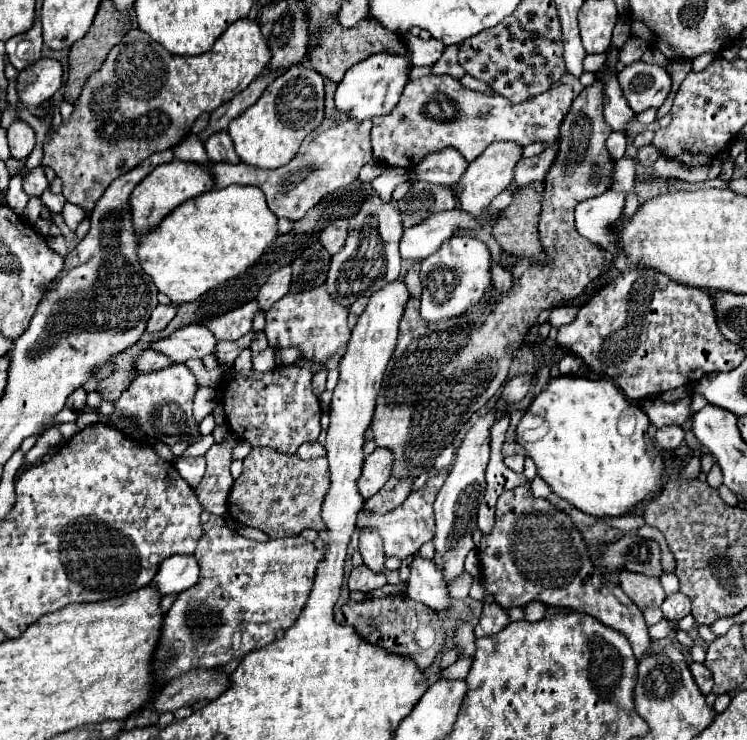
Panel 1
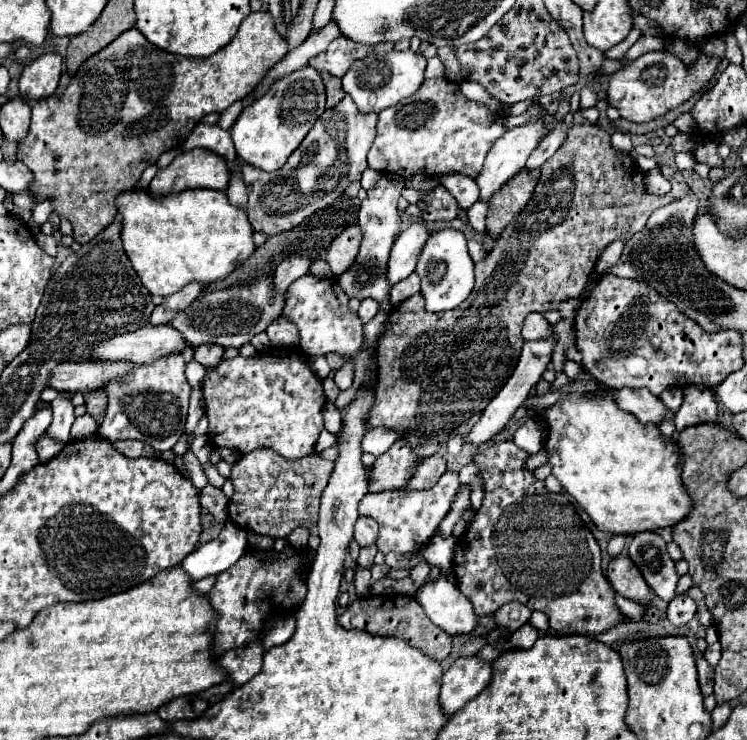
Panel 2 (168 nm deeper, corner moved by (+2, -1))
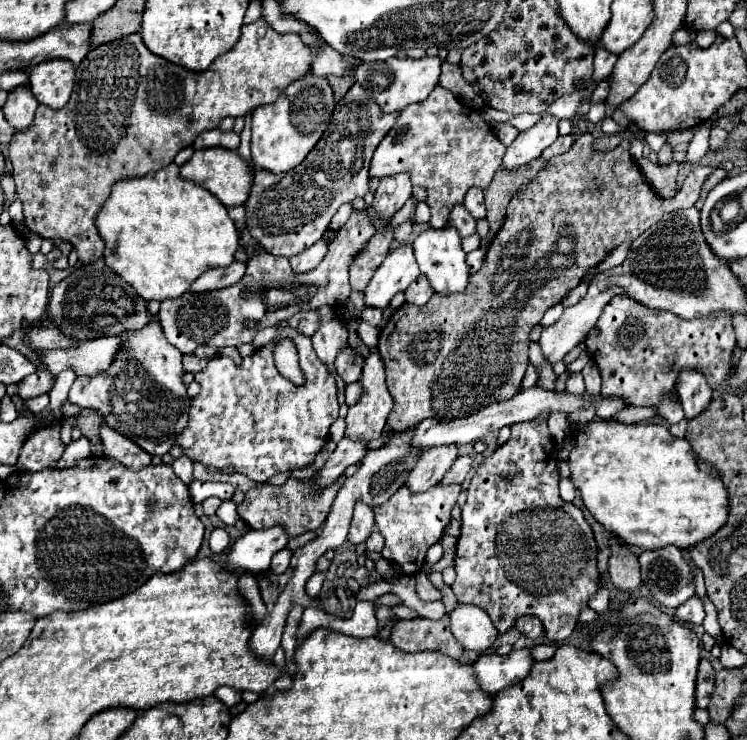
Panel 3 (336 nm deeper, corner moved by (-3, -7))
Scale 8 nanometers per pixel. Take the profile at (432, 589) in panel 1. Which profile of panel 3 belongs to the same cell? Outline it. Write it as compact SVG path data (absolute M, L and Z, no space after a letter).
M462 602L456 604L456 608L448 614L448 618L454 638L466 650L474 650L482 654L486 648L494 644L498 636L498 630L494 628L488 614L472 604L462 604Z

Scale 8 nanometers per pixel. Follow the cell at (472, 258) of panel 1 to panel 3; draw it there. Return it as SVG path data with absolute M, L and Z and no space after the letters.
M428 228L414 240L414 254L420 266L420 272L428 278L436 294L462 294L466 290L470 268L466 264L466 252L462 250L460 236L454 228Z

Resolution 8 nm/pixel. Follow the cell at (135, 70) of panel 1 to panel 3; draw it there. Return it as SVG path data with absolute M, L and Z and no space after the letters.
M264 18L242 26L238 44L230 52L218 56L212 66L202 72L202 82L196 72L178 68L152 54L144 46L140 34L130 34L90 50L76 68L76 82L68 104L60 110L40 106L34 124L24 132L16 132L10 140L8 156L16 190L24 206L26 226L42 238L52 238L54 244L58 240L72 242L84 264L98 260L106 246L94 218L110 196L114 182L166 168L182 148L190 146L202 132L216 128L222 118L238 118L248 110L274 102L290 82L302 78L310 70L310 64L310 52L300 34L280 34L270 28Z

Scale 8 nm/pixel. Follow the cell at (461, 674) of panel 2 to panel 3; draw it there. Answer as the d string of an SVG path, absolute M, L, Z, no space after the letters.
M512 650L506 656L498 654L482 654L474 664L474 676L480 688L494 696L506 686L512 686L520 680L524 680L530 672L532 666L532 656L530 650Z

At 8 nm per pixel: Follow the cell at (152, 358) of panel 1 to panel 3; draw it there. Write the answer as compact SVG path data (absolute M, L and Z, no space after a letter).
M38 370L20 382L18 396L26 400L26 398L36 398L40 394L48 394L54 388L54 380L56 376L50 374L48 370Z

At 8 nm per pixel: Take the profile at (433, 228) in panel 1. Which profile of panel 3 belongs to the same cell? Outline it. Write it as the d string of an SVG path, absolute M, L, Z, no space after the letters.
M400 244L396 250L392 250L386 260L380 264L380 268L376 270L374 278L370 280L368 288L364 290L364 298L366 298L366 306L374 306L374 308L386 308L390 304L390 300L398 294L404 292L416 278L420 276L416 258L414 258L414 250L410 244Z

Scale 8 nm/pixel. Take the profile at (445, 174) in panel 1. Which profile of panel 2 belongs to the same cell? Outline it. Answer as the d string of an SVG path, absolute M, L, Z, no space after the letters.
M449 174L445 178L439 178L441 184L447 186L447 190L455 196L459 206L463 210L469 210L479 200L479 186L473 178L461 176L461 174Z

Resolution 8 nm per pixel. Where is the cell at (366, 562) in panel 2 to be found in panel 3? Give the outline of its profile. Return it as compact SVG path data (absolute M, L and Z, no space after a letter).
M374 528L372 534L370 534L370 540L366 540L366 552L368 554L378 554L382 548L384 548L382 534L378 532L378 528Z

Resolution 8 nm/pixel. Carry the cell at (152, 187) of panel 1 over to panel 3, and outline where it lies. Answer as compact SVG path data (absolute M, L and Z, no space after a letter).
M208 148L208 150L196 150L194 156L184 166L180 166L180 178L200 184L208 192L212 192L226 208L232 208L244 204L248 198L252 176L246 168L248 168L246 162L242 162L242 158L236 152L226 148Z

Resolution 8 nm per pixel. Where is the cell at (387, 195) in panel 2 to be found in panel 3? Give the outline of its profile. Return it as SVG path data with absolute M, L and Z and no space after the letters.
M406 172L396 176L386 176L378 184L372 208L380 216L380 220L388 220L404 206L410 194L412 194L412 184Z

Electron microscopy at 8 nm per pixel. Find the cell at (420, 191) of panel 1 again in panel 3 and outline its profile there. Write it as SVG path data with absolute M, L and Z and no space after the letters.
M456 204L456 206L450 210L450 220L448 220L446 226L456 228L462 238L476 234L476 220L466 212L466 208L464 208L462 204Z

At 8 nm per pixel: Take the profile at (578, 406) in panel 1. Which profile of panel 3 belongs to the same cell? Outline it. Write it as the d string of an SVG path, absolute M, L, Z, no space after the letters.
M596 418L596 420L586 422L586 424L578 424L576 432L574 432L574 446L572 446L566 462L570 466L570 480L574 482L576 490L580 492L584 506L612 536L616 536L624 544L634 544L634 546L640 546L644 550L656 550L656 548L664 548L668 544L674 544L678 548L692 548L696 542L712 536L726 522L728 492L726 492L722 480L716 476L716 472L704 460L700 460L696 456L696 452L690 448L690 444L684 438L674 438L668 432L668 428L664 428L664 426L658 426L658 424L622 424L616 420L602 420L602 418Z

